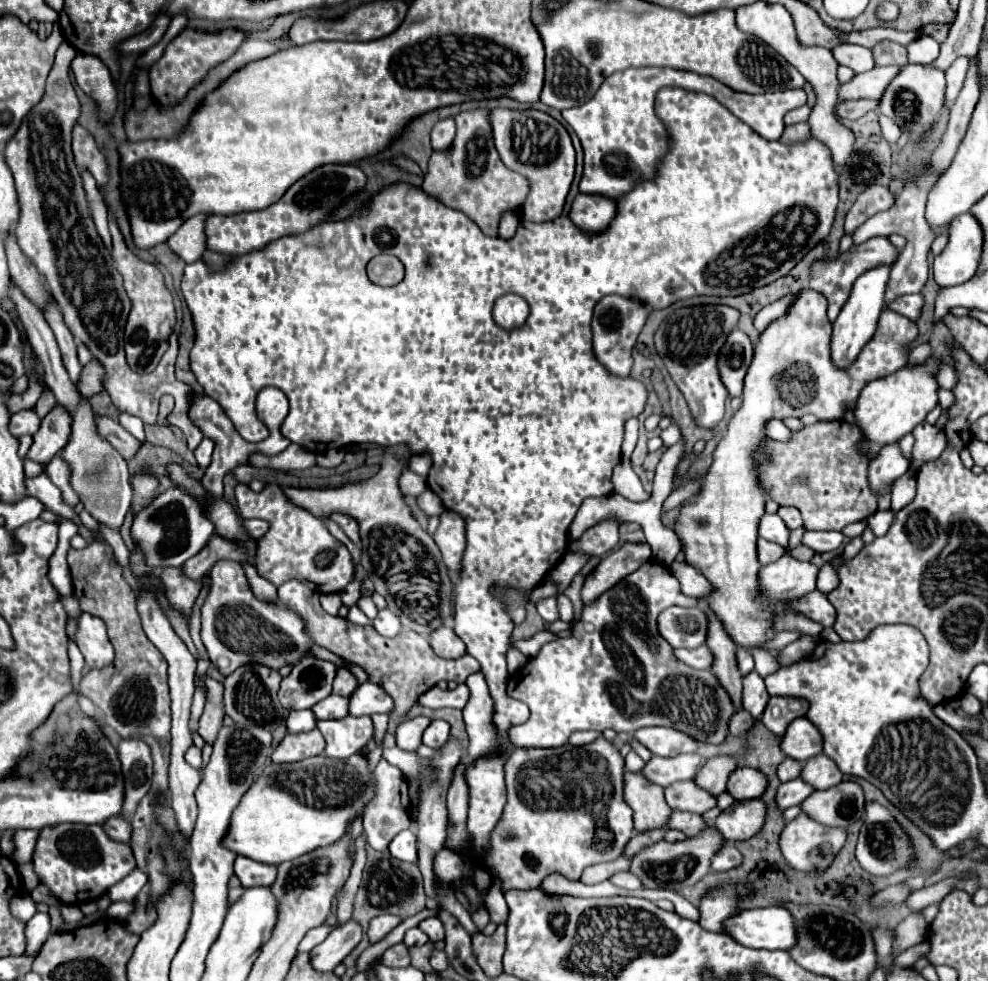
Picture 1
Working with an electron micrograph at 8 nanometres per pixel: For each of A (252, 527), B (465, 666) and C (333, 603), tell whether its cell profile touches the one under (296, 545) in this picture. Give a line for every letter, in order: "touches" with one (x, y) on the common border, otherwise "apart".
A: touches (262, 520)
B: touches (302, 582)
C: touches (330, 593)

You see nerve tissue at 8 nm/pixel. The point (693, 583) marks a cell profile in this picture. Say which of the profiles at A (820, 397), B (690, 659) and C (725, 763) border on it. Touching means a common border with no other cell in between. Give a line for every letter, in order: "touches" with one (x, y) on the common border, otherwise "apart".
A: touches (704, 576)
B: apart
C: apart

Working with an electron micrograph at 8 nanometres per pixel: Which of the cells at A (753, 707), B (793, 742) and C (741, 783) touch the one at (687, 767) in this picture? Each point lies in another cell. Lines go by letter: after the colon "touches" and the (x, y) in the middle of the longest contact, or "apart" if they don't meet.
A: apart
B: apart
C: apart

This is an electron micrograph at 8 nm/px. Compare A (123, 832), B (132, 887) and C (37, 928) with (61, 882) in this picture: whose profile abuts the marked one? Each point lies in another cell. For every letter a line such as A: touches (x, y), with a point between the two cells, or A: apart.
A: touches (112, 838)
B: touches (121, 880)
C: apart

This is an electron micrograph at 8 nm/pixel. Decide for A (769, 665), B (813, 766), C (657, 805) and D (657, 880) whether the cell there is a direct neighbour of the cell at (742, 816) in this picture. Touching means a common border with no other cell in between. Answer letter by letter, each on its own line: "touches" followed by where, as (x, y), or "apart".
A: apart
B: apart
C: apart
D: touches (719, 832)

